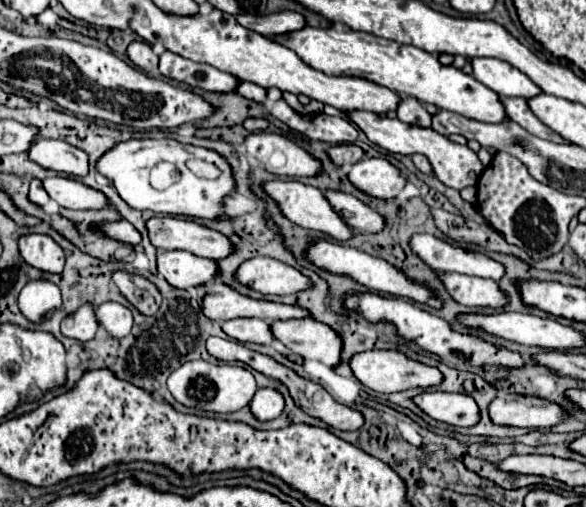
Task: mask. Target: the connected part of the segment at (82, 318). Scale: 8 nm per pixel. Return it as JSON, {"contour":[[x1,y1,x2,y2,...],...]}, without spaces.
{"contour":[[83,305,73,315,67,315,61,321,61,333,65,337,77,339,77,341,91,341,99,329,99,323,95,323,95,309,91,305]]}

